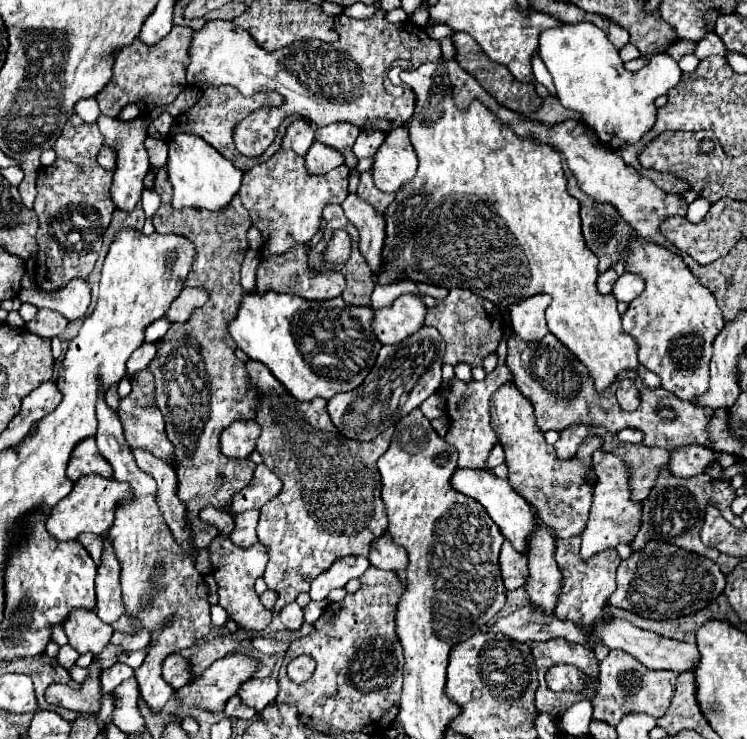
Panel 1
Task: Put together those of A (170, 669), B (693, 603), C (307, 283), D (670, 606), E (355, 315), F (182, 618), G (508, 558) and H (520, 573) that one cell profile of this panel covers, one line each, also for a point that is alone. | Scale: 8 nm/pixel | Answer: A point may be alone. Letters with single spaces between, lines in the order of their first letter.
A
B D
C
E
F
G H

